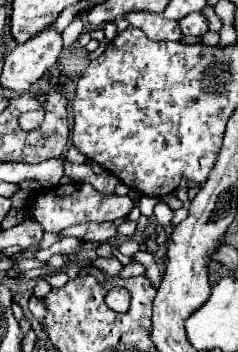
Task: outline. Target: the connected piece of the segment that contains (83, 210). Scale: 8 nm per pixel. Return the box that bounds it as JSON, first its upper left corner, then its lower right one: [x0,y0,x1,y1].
[33,183,133,233]

